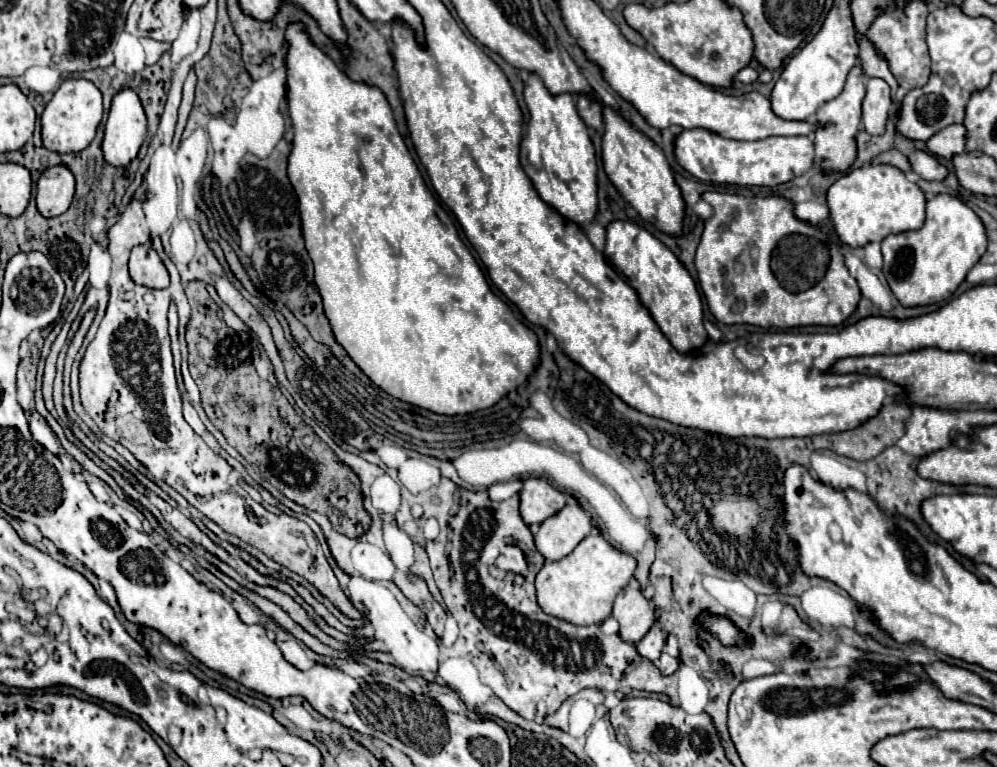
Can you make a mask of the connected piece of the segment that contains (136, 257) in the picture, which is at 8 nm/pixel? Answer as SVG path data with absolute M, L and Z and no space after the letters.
M140 244L132 248L128 268L130 268L130 278L136 284L148 288L166 288L170 284L168 270L152 246Z

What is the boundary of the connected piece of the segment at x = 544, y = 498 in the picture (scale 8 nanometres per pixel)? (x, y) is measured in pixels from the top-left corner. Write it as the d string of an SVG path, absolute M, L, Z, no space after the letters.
M528 478L520 492L520 514L526 524L540 524L564 508L566 492L556 490L546 478Z

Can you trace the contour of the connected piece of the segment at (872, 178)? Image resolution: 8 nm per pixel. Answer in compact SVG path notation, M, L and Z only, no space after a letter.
M868 164L868 166L856 168L844 174L842 178L838 178L828 190L828 208L830 208L834 230L840 242L854 246L854 248L866 246L868 242L882 242L888 234L918 230L924 224L924 206L926 206L926 198L922 190L914 182L910 182L900 168L888 166L888 164Z

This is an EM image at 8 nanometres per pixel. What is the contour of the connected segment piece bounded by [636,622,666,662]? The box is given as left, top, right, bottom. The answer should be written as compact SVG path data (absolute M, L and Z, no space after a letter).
M656 622L656 624L650 628L650 632L648 632L640 642L636 642L636 650L638 650L644 658L656 662L656 660L660 658L662 650L664 650L664 644L666 644L666 634L662 632L660 624Z

